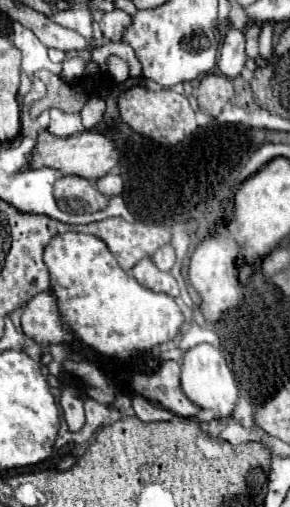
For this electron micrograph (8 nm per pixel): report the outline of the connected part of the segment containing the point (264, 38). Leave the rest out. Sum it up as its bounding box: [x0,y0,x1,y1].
[259,24,273,58]

